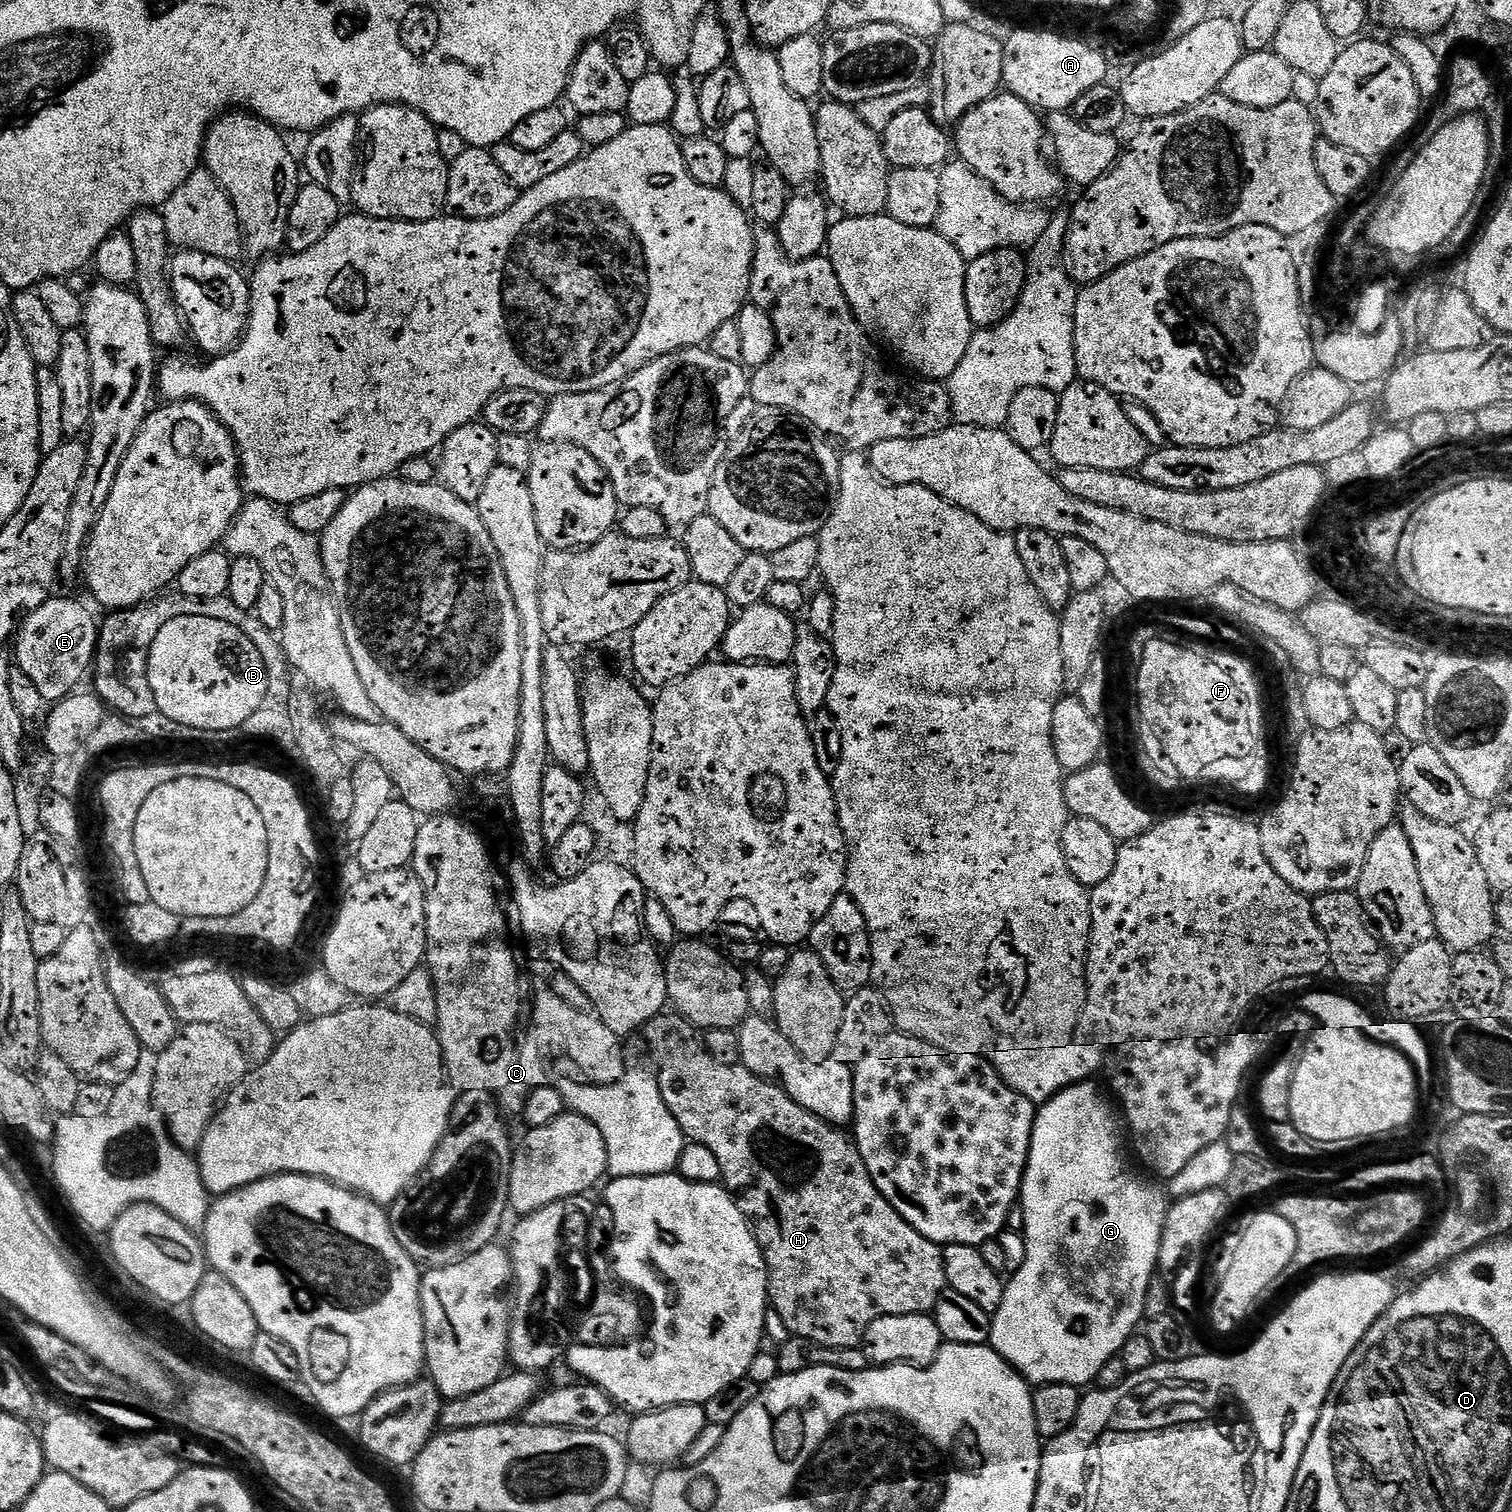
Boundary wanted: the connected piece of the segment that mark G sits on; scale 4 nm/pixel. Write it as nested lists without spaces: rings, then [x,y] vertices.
[[[1092,1083],[1071,1084],[1068,1088],[1056,1093],[1051,1100],[1045,1100],[1043,1104],[1039,1105],[1032,1131],[1028,1165],[1024,1171],[1024,1184],[1020,1188],[1018,1197],[1019,1207],[1021,1209],[1024,1207],[1024,1229],[1022,1229],[1025,1244],[1024,1260],[1021,1262],[1020,1268],[1011,1273],[1012,1281],[1009,1279],[1005,1283],[1002,1306],[998,1306],[998,1310],[992,1316],[990,1347],[1032,1386],[1041,1384],[1088,1386],[1084,1384],[1090,1383],[1091,1380],[1095,1381],[1104,1365],[1111,1359],[1119,1357],[1124,1343],[1139,1329],[1136,1327],[1139,1326],[1140,1319],[1142,1319],[1141,1324],[1145,1319],[1147,1290],[1152,1276],[1157,1275],[1160,1262],[1160,1239],[1168,1217],[1169,1197],[1166,1192],[1166,1197],[1164,1197],[1164,1192],[1158,1185],[1143,1180],[1138,1173],[1128,1169],[1128,1164],[1124,1161],[1125,1133],[1122,1131],[1121,1117],[1118,1115],[1117,1109],[1116,1112],[1112,1109],[1111,1102],[1100,1093],[1099,1086]]]

